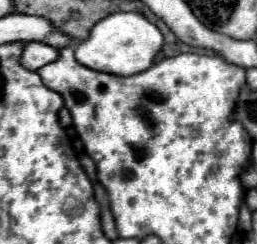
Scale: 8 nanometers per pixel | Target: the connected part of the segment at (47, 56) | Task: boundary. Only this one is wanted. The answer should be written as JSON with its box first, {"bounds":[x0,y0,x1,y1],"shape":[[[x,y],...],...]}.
{"bounds":[19,42,59,70],"shape":[[[29,42],[23,46],[23,54],[21,54],[19,62],[27,70],[39,70],[41,66],[57,60],[57,56],[59,56],[57,48],[51,48],[41,42]]]}

